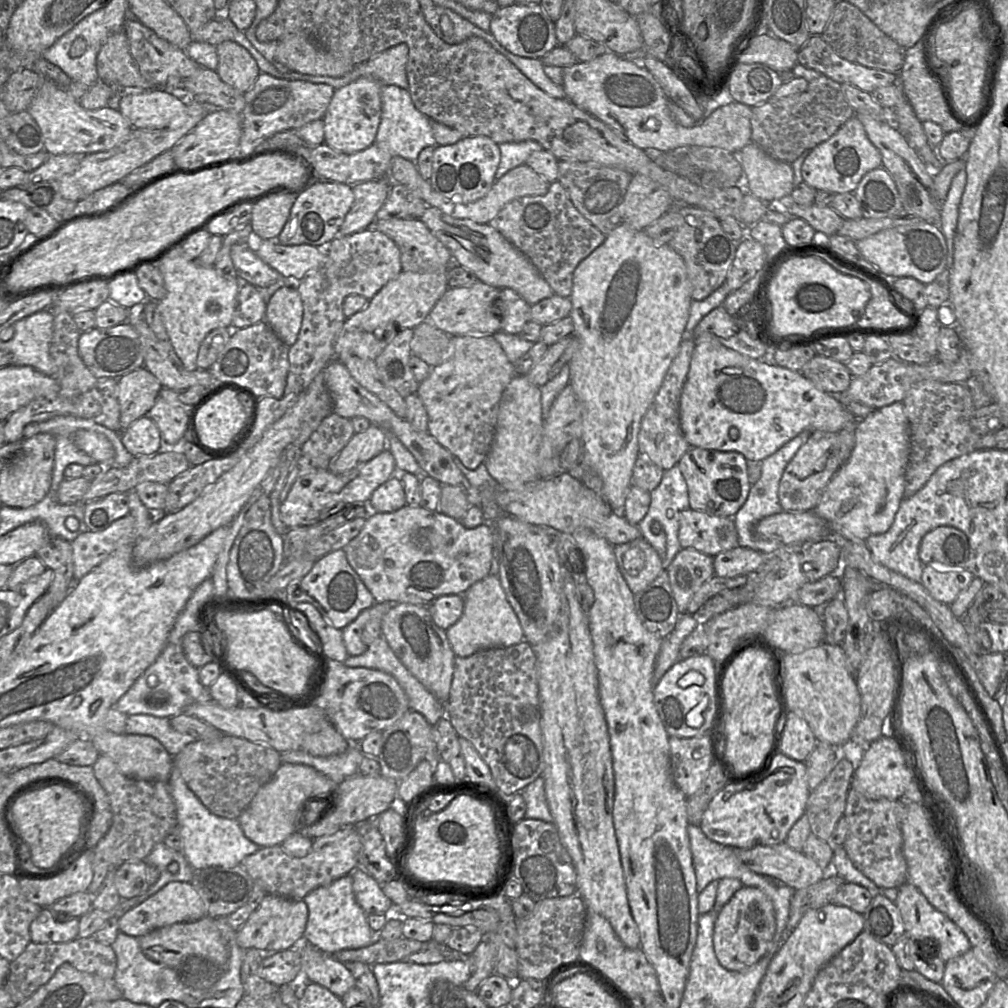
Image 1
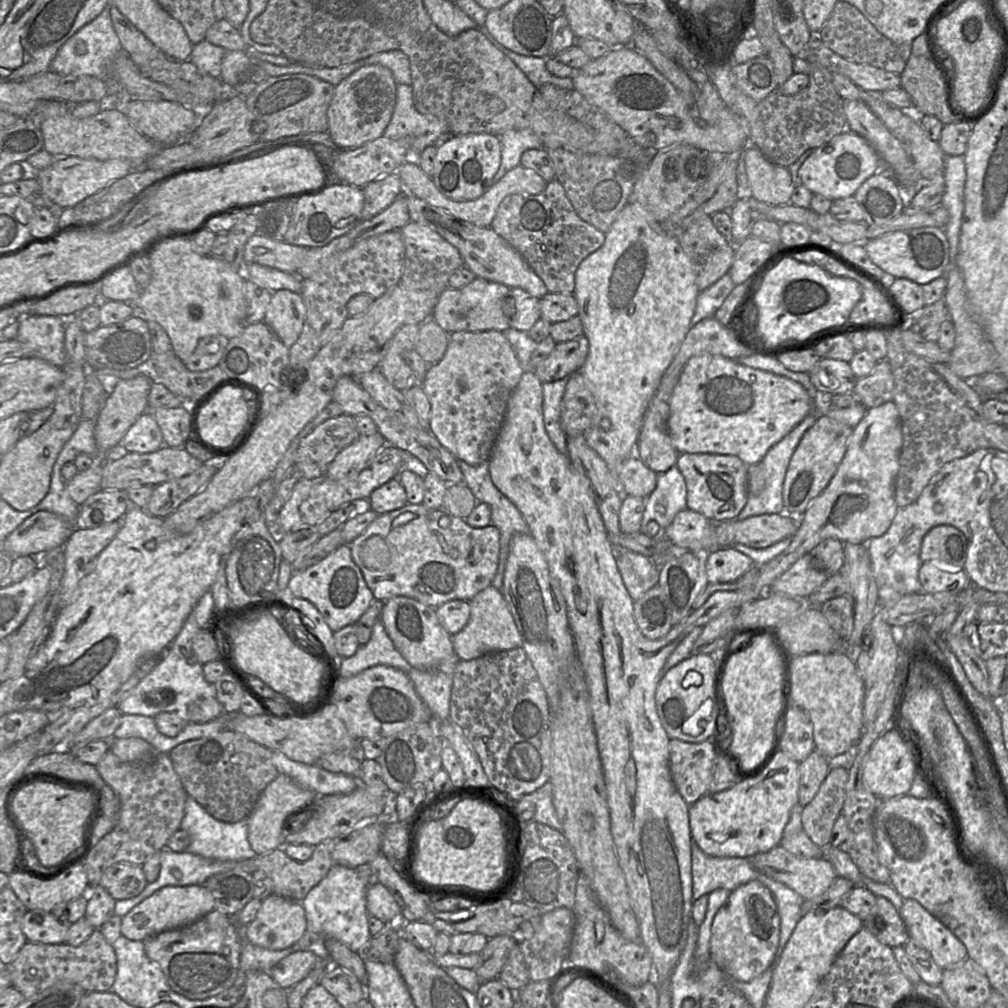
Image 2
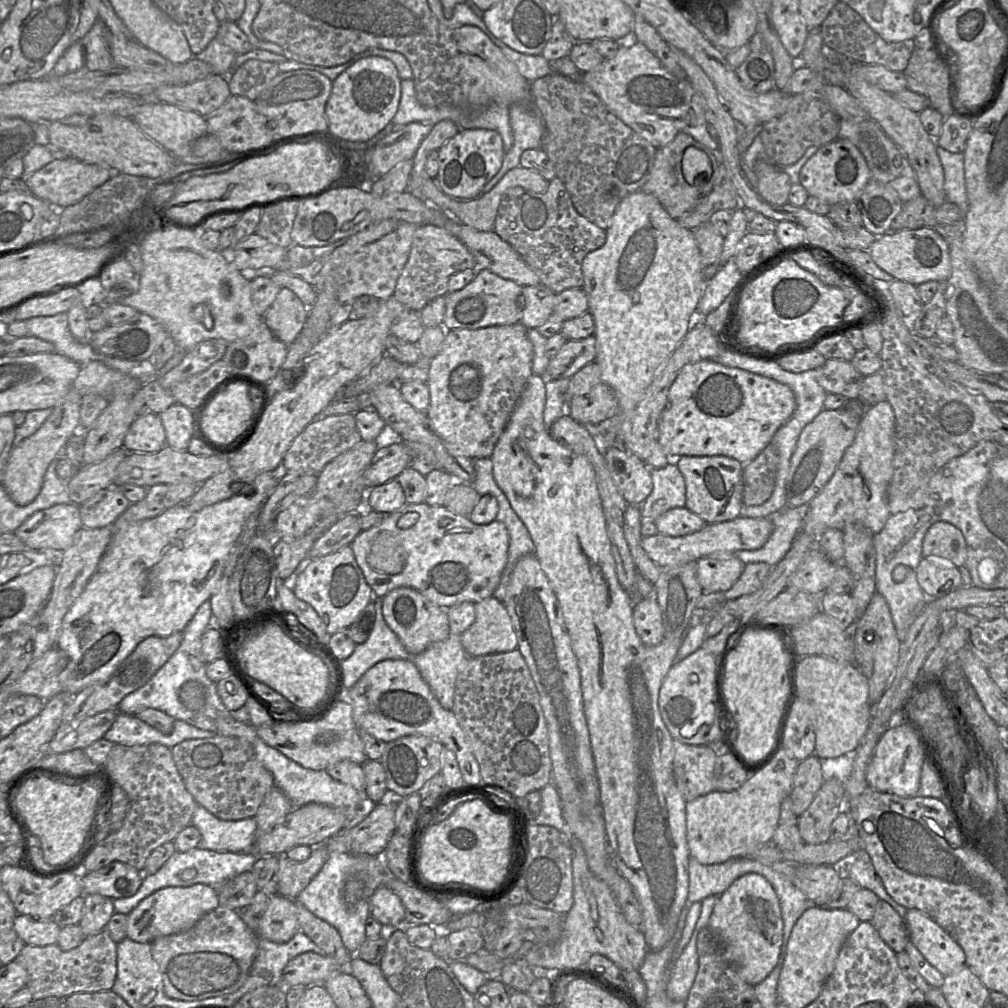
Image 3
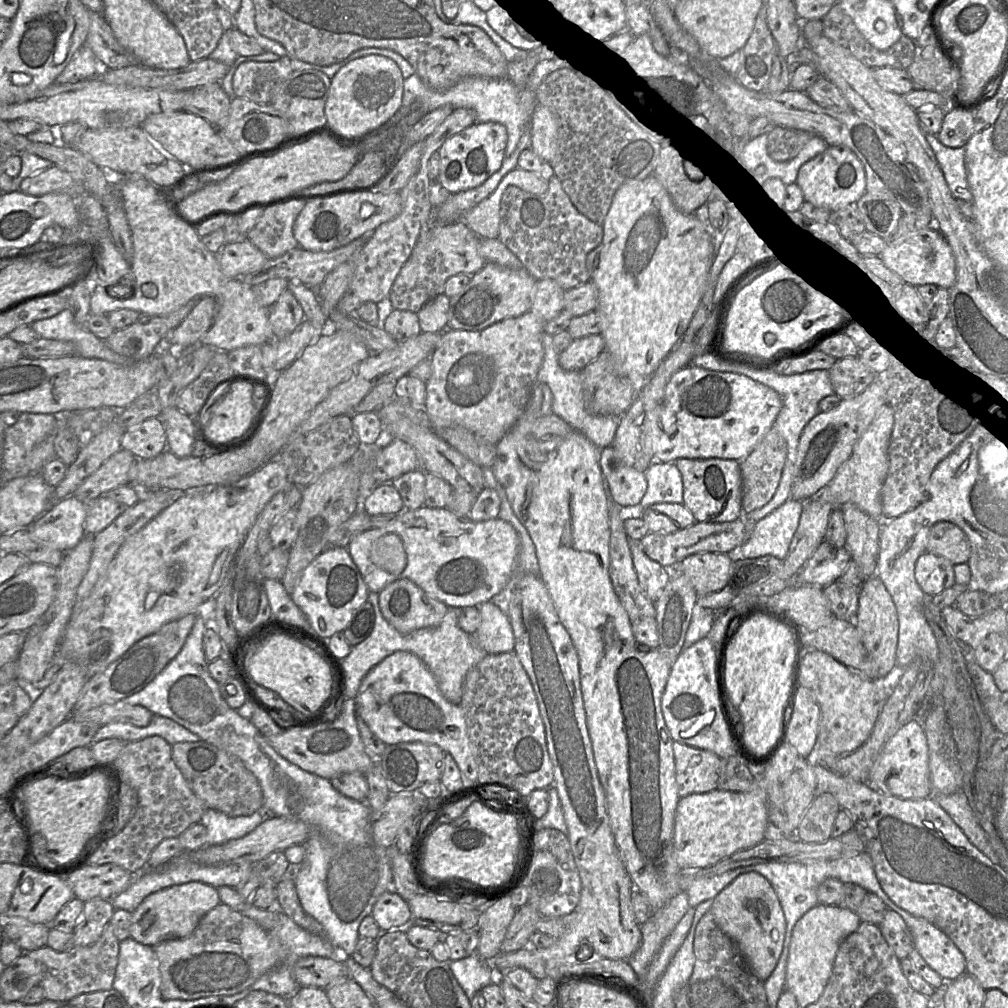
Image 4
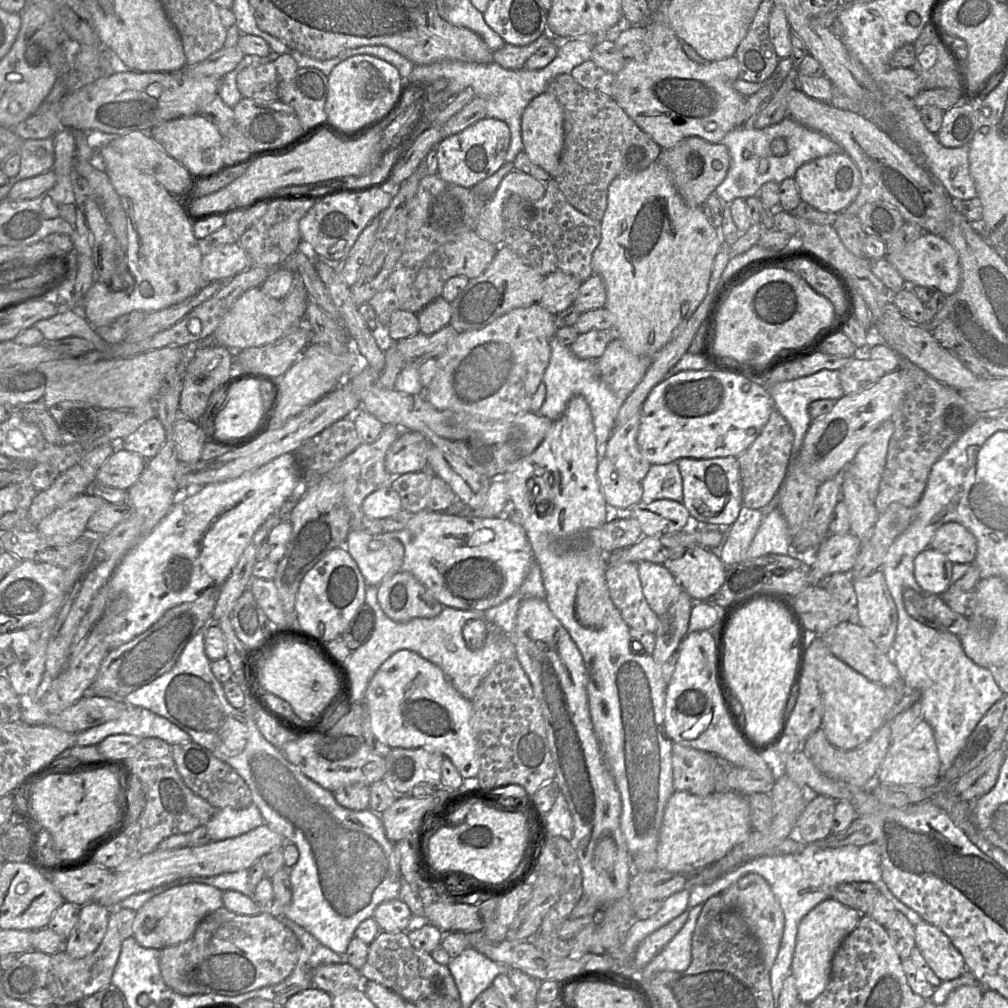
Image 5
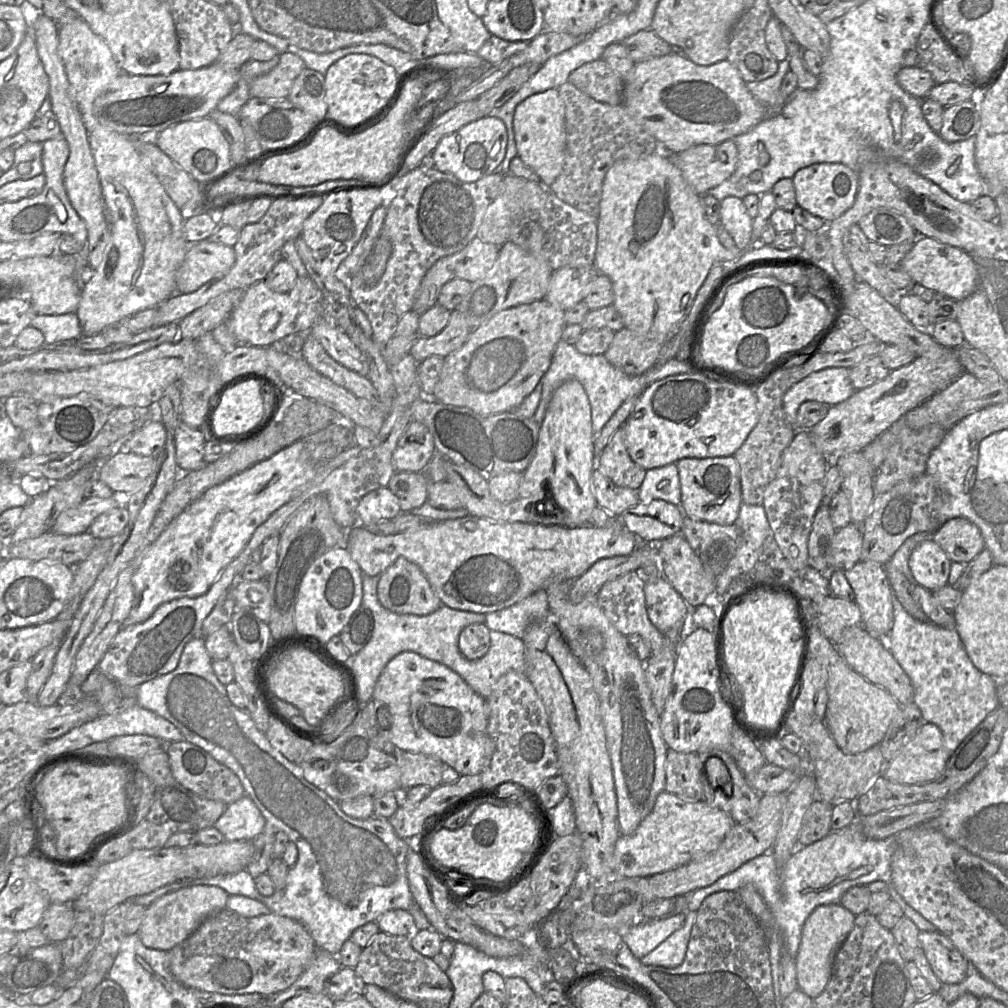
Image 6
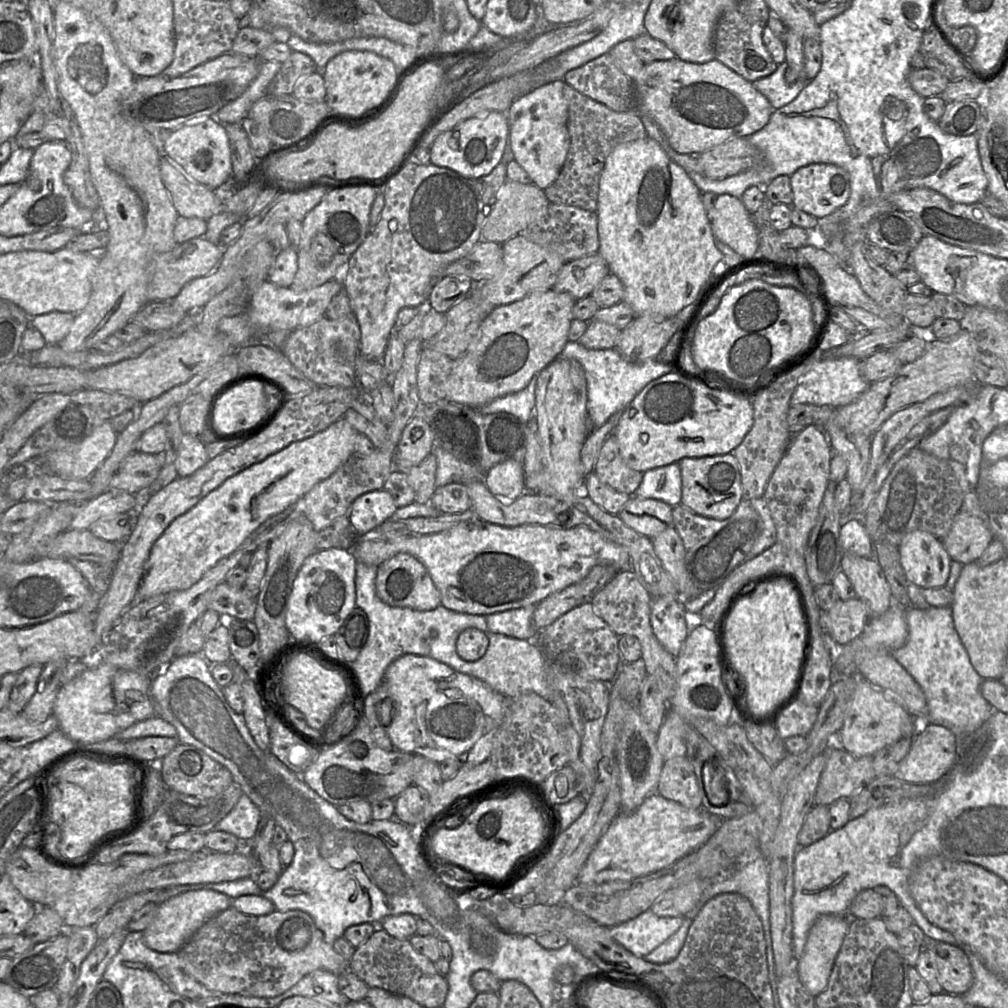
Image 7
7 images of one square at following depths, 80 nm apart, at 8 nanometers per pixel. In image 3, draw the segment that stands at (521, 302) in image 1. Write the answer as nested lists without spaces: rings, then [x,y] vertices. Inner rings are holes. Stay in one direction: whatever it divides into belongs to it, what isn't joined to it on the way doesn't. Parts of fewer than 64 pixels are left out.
[[[543,284],[523,286],[524,298],[520,322],[528,329],[541,326],[553,315],[556,305],[556,294]]]

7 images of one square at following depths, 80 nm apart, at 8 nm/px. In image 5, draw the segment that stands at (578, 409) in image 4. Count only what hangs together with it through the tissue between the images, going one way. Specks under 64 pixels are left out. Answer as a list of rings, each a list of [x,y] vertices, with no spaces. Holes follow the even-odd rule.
[[[555,336],[550,340],[550,348],[549,364],[541,382],[546,385],[546,397],[539,414],[552,421],[557,420],[563,415],[570,399],[582,395],[591,410],[597,444],[604,447],[616,427],[616,417],[624,401],[601,380],[595,360],[578,358],[570,347],[561,344]]]

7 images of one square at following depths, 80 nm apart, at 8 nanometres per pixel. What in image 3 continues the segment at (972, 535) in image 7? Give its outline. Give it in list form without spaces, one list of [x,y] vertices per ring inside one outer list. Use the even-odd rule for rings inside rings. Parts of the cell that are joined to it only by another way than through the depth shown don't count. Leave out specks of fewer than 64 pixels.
[[[949,522],[934,523],[925,534],[922,556],[936,556],[951,561],[955,567],[966,566],[967,544],[960,529]]]

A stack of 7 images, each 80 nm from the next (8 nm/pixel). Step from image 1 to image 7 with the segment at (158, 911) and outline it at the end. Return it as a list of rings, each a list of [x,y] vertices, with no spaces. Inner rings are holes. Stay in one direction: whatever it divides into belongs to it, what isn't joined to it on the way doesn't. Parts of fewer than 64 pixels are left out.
[[[196,890],[181,893],[161,903],[148,927],[143,931],[144,943],[160,953],[176,953],[209,918],[231,906],[231,899],[214,890]]]

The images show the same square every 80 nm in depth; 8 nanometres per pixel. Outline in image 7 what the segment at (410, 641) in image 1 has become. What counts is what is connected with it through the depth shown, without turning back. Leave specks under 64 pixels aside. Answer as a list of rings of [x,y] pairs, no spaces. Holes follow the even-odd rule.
[[[398,553],[378,566],[376,593],[386,604],[428,611],[441,605],[441,594],[435,586],[426,567],[408,553]]]

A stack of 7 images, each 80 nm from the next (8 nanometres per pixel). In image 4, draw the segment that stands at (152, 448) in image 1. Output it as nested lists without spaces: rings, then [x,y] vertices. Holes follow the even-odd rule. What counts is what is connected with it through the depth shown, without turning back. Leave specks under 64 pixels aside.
[[[160,417],[146,419],[125,430],[121,448],[130,451],[137,459],[149,459],[167,448],[167,436]]]

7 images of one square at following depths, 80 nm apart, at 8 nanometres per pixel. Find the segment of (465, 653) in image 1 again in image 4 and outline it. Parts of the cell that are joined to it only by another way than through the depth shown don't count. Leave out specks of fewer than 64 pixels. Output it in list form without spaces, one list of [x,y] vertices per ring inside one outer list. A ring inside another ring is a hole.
[[[491,601],[476,607],[479,607],[481,622],[471,636],[477,645],[488,654],[513,652],[515,642],[508,615]]]

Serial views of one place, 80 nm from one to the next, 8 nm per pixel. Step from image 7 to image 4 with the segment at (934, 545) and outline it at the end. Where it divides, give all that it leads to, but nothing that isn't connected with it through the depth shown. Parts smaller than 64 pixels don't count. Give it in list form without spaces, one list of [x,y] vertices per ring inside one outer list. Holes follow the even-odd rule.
[[[926,551],[916,562],[915,578],[928,597],[934,597],[955,584],[953,563]]]

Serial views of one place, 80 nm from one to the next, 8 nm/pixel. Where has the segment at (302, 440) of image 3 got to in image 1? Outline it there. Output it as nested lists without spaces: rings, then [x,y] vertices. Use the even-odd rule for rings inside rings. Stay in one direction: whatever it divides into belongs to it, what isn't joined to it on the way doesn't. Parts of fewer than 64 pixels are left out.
[[[331,413],[303,444],[301,454],[333,459],[356,434],[351,419]]]

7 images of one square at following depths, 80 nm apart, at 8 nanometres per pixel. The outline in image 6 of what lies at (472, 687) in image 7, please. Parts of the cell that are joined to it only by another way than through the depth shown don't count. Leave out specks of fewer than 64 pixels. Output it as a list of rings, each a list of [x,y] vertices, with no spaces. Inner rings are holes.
[[[405,651],[393,657],[383,669],[373,692],[373,699],[383,702],[392,715],[389,740],[399,752],[423,753],[437,757],[460,775],[480,774],[487,758],[486,700],[449,667]]]

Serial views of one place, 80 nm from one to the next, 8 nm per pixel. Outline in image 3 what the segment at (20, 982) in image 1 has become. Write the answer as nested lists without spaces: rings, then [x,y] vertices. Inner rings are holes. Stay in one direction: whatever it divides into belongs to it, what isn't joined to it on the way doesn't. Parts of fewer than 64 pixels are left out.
[[[106,929],[96,935],[85,937],[74,949],[62,951],[57,944],[34,946],[25,944],[16,959],[27,971],[26,987],[32,993],[33,1000],[48,997],[65,999],[74,993],[95,993],[110,991],[117,975],[117,943],[115,943]]]

